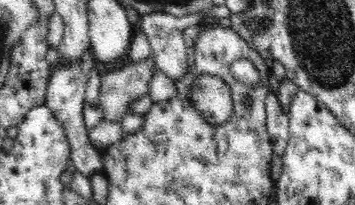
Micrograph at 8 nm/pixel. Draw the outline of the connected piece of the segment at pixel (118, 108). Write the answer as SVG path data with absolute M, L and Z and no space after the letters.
M149 53L147 59L139 63L130 62L122 69L114 68L108 73L100 76L101 88L100 99L103 109L103 120L121 122L122 117L131 112L131 106L135 101L141 99L149 92L150 78L153 77L154 70L157 70L154 54Z

